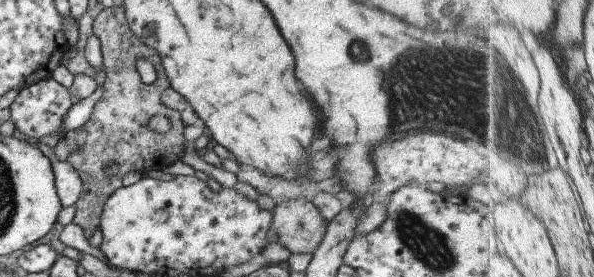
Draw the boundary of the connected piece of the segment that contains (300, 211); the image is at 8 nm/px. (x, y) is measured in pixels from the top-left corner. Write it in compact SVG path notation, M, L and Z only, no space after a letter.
M290 198L272 209L270 230L277 235L278 243L290 253L312 254L320 245L328 224L308 199Z

